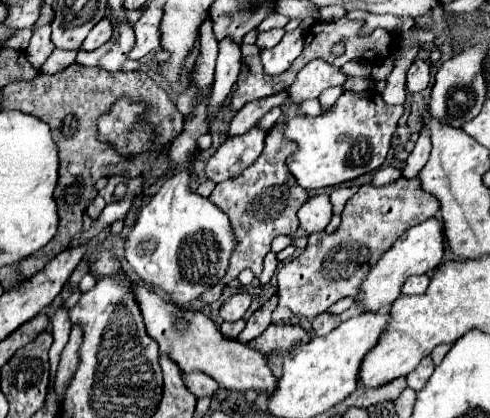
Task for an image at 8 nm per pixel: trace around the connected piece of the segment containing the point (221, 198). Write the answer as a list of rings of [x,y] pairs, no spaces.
[[[277,122],[267,132],[261,156],[249,168],[245,168],[241,176],[217,184],[215,190],[211,192],[209,200],[229,216],[237,246],[229,258],[229,266],[223,280],[205,294],[201,294],[199,300],[203,304],[213,304],[221,296],[223,288],[231,280],[235,280],[239,272],[245,268],[249,268],[255,274],[255,278],[259,278],[263,270],[263,258],[271,250],[273,238],[281,234],[285,236],[297,234],[299,230],[297,210],[309,200],[309,194],[295,182],[295,178],[291,178],[291,174],[287,174],[287,166],[283,166],[283,158],[287,158],[291,150],[295,150],[295,146],[291,146],[291,142],[283,142],[283,122]]]

